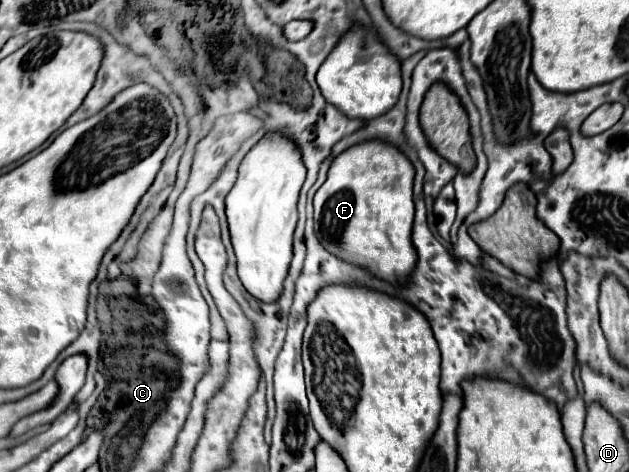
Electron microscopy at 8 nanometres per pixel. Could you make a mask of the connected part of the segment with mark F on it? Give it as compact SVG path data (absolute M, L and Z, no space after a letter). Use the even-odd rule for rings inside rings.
M369 140L365 144L355 144L345 152L337 154L327 172L325 184L315 194L315 232L321 244L347 262L361 264L369 268L375 276L389 282L403 282L415 268L415 250L411 246L411 226L413 226L413 178L415 168L405 154L381 140Z

